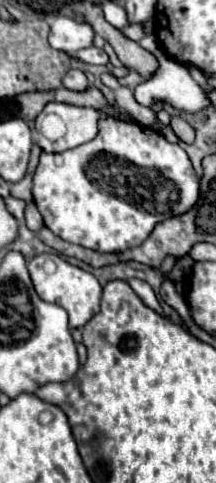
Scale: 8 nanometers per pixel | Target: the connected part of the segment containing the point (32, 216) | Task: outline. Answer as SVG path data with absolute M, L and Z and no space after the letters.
M27 203L25 205L25 223L31 231L39 231L43 227L43 219L41 219L41 213L37 211L37 207L33 203Z

